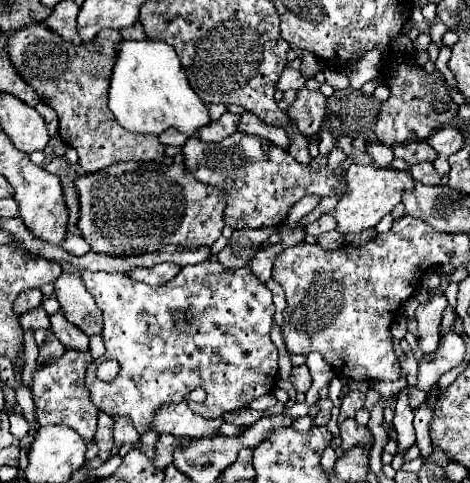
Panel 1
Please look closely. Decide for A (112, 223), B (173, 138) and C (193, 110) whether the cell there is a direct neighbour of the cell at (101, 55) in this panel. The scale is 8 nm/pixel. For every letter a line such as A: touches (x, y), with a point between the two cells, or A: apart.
A: touches (120, 162)
B: touches (161, 141)
C: touches (107, 100)

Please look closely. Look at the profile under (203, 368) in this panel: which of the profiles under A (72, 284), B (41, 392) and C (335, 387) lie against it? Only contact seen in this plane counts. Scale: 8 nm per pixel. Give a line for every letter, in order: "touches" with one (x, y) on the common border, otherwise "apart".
A: touches (93, 298)
B: touches (87, 389)
C: apart

